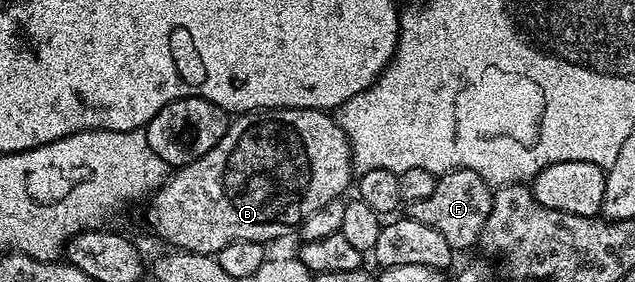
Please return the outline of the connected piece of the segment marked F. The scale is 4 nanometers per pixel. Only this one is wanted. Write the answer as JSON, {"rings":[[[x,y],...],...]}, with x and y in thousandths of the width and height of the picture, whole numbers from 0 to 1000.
{"rings":[[[713,599],[690,628],[687,663],[674,706],[661,706],[644,730],[644,766],[654,784],[680,805],[680,819],[693,819],[699,848],[706,848],[710,883],[746,883],[753,862],[756,819],[762,819],[762,791],[769,791],[769,748],[775,748],[778,684],[775,663],[750,606]]]}

